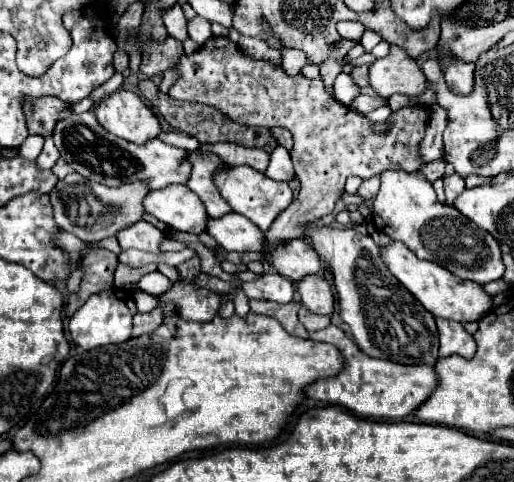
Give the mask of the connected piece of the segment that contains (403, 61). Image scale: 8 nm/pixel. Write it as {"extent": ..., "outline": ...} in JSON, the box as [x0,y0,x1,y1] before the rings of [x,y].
{"extent":[369,46,427,98],"outline":[[[391,46],[389,56],[379,58],[369,66],[369,86],[383,98],[389,98],[395,92],[415,96],[427,88],[427,80],[415,60],[401,48]]]}

